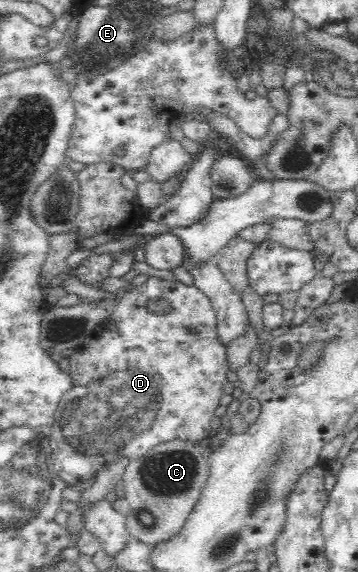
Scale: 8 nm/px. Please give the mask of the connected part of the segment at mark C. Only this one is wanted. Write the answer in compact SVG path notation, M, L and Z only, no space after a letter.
M172 439L154 445L146 455L130 460L123 473L122 488L130 513L125 525L129 536L154 545L177 535L196 505L209 475L209 461L195 442Z

